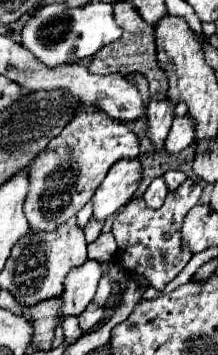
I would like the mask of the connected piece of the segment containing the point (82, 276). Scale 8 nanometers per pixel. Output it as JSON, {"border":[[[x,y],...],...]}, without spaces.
{"border":[[[87,259],[83,265],[73,267],[65,279],[65,291],[61,295],[63,315],[79,315],[97,291],[99,279],[103,275],[103,265],[95,259]]]}

